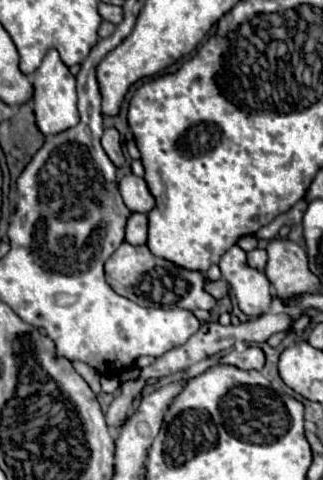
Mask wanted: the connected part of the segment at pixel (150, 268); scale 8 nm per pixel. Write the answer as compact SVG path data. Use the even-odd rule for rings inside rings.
M124 241L106 261L104 271L106 281L118 295L136 301L142 307L160 307L160 309L180 307L194 311L194 309L212 309L216 305L216 299L204 289L206 283L204 273L176 267L172 261L154 257L146 245L130 245L128 241Z

